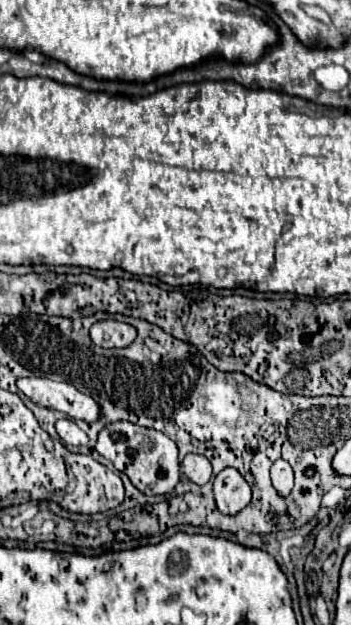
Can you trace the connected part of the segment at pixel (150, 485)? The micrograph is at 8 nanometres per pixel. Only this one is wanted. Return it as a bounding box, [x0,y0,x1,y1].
[95,421,181,495]

